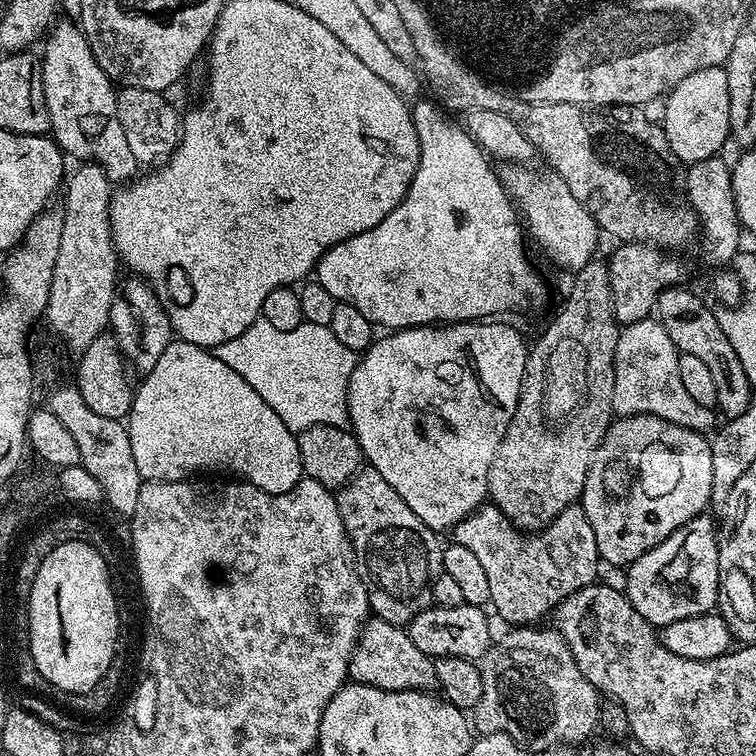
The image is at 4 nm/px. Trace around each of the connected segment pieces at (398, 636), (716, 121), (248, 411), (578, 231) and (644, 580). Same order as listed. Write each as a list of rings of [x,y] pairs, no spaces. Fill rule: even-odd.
[[[375,618],[365,620],[363,628],[360,629],[360,638],[354,646],[348,663],[348,680],[357,684],[374,686],[378,690],[387,692],[432,692],[436,688],[433,657],[422,654],[422,650],[418,650],[418,646],[410,642],[407,631],[401,625]]]
[[[723,67],[698,70],[667,93],[662,127],[670,150],[687,166],[717,155],[720,147],[730,140],[730,90],[728,74]],[[668,100],[668,101],[667,101]]]
[[[179,338],[173,339],[172,343],[166,346],[166,350],[162,350],[162,358],[154,362],[154,370],[143,373],[141,380],[144,381],[141,382],[140,388],[138,384],[135,389],[132,408],[126,417],[126,427],[130,438],[130,450],[138,466],[138,474],[143,480],[187,480],[197,474],[227,474],[241,482],[258,486],[258,490],[266,490],[270,494],[282,494],[291,490],[304,476],[302,458],[298,454],[296,433],[288,429],[286,422],[282,422],[282,418],[278,418],[278,414],[274,414],[270,406],[266,406],[266,401],[258,394],[258,390],[254,390],[254,386],[250,386],[250,382],[242,378],[242,374],[230,370],[230,366],[226,366],[226,362],[222,362],[222,358],[218,358],[215,351],[200,348],[197,344],[191,344]]]
[[[504,162],[499,165],[498,175],[504,189],[512,197],[523,221],[531,234],[546,248],[547,254],[562,268],[575,270],[589,264],[597,255],[596,243],[602,239],[596,219],[570,194],[570,186],[547,167],[531,168],[528,162]]]
[[[701,514],[688,524],[683,524],[670,538],[658,542],[642,558],[627,565],[628,601],[653,626],[663,626],[678,622],[678,618],[694,618],[706,614],[717,607],[720,599],[720,579],[718,578],[718,535],[717,525]]]

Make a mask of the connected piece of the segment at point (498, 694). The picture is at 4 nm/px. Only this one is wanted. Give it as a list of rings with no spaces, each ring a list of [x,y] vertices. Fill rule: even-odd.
[[[544,626],[513,627],[484,653],[479,661],[482,698],[478,698],[478,706],[474,710],[474,728],[477,733],[501,732],[524,747],[531,748],[536,754],[547,748],[582,743],[592,731],[597,731],[602,703],[596,687],[585,678],[582,670],[578,670],[578,662],[574,662],[574,654],[570,654],[560,633],[551,627],[540,627]]]

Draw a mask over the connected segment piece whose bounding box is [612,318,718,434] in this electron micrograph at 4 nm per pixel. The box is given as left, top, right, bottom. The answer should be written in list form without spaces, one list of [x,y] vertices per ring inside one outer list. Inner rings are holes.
[[[649,318],[627,325],[614,350],[613,413],[617,417],[657,416],[695,432],[711,433],[718,424],[717,413],[706,406],[698,406],[683,388],[682,377],[678,375],[679,357],[680,352],[659,319]]]

